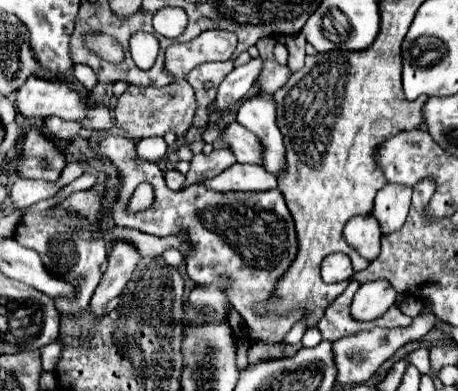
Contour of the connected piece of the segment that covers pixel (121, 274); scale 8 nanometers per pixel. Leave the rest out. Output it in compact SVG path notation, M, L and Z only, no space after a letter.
M117 241L113 245L111 257L109 257L109 267L89 303L89 311L95 315L95 323L99 323L99 319L105 315L105 305L113 297L121 295L123 287L129 283L135 267L137 267L139 259L141 259L141 255L131 243Z

